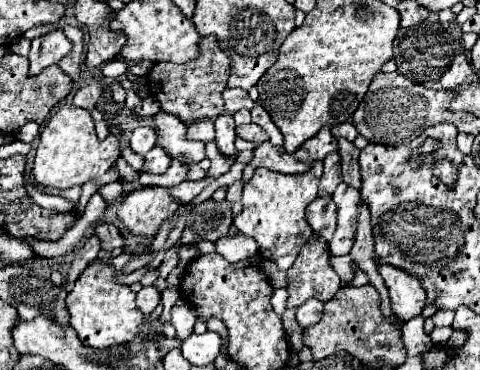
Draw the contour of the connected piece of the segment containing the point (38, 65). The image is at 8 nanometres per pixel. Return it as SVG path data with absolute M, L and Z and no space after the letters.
M53 29L45 35L39 35L31 41L31 51L29 51L29 61L31 61L31 73L37 75L41 69L59 63L69 51L71 51L71 41L61 29Z

